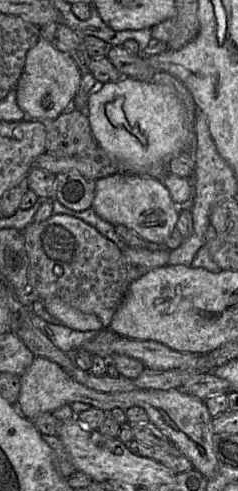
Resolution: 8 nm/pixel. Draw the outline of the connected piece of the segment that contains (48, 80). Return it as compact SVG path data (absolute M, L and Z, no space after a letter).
M39 38L27 53L25 66L16 87L17 104L29 120L55 120L71 107L82 75L75 61L67 53L57 50L48 40Z

